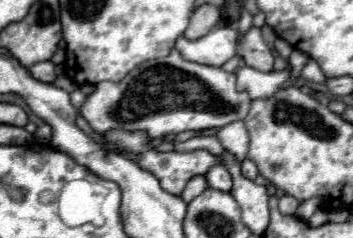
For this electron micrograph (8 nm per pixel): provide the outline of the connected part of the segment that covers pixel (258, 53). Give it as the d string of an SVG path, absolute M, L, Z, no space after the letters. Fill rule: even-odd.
M251 26L243 36L239 36L239 56L245 60L247 66L255 70L271 72L273 68L271 48L265 44L261 30L255 26Z

